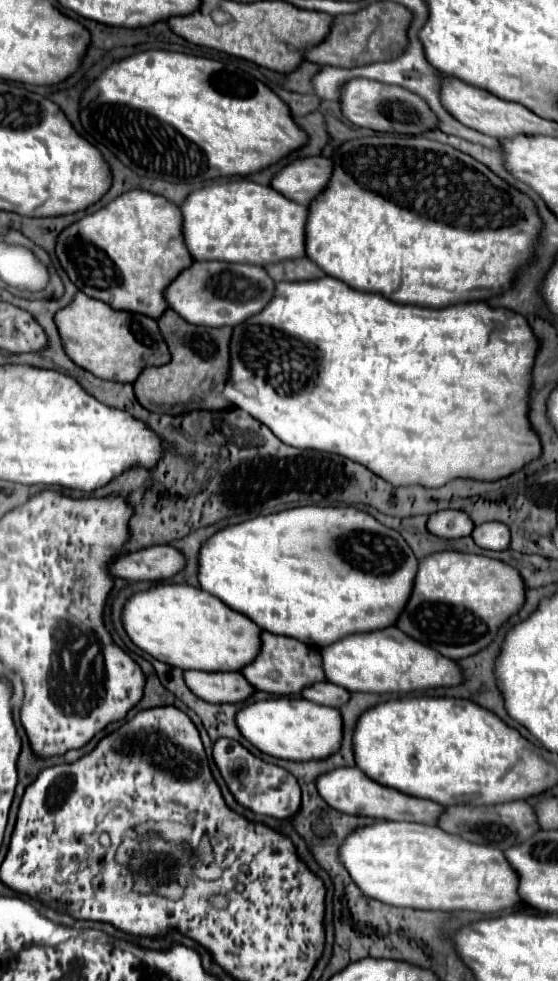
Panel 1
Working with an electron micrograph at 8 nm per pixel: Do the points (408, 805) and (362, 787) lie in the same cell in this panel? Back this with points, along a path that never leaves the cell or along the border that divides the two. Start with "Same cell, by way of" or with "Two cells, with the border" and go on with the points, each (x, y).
Same cell, by way of (379, 805)

